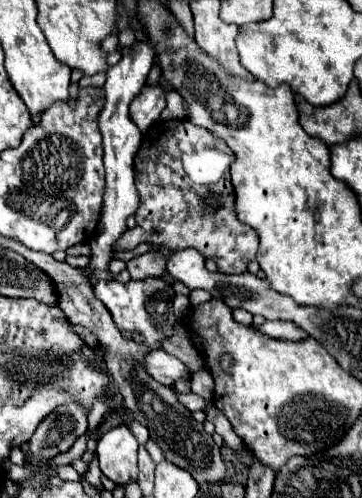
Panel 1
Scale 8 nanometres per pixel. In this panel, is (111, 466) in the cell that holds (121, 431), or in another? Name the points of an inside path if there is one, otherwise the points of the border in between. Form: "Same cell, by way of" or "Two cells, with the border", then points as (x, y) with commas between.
Same cell, by way of (111, 451)

